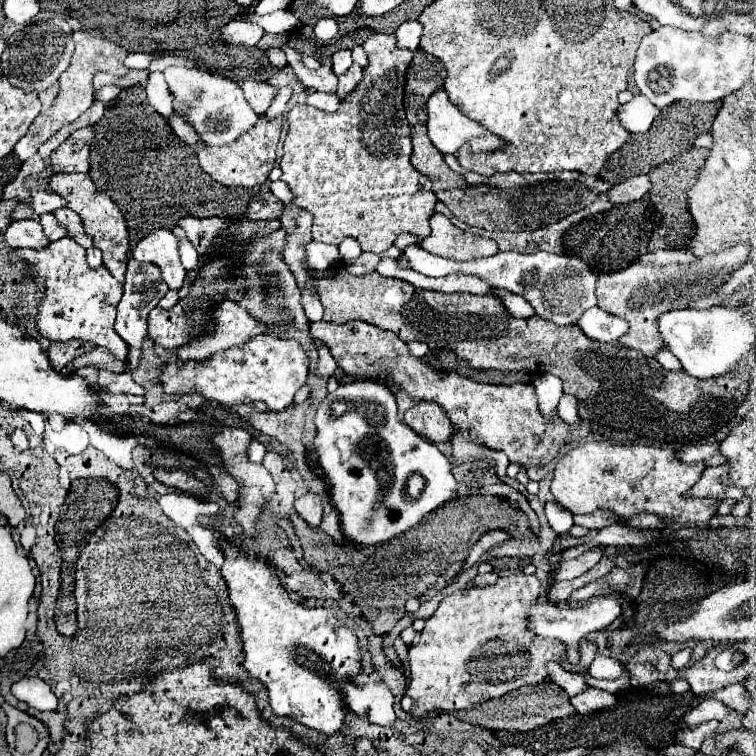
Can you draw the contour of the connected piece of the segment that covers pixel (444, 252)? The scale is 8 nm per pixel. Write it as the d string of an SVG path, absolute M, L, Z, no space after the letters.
M435 213L431 217L431 229L431 235L419 243L419 247L429 253L457 261L467 261L473 257L491 257L497 253L497 243L493 239L471 235L455 227L445 215Z

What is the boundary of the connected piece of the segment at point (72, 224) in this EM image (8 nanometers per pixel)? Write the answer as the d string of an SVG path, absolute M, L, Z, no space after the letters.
M63 207L63 209L57 209L57 211L55 211L55 217L57 217L59 225L61 225L61 227L65 227L67 237L75 239L75 243L83 245L85 249L87 249L87 247L93 247L93 239L85 233L83 223L81 223L81 217L79 217L77 213L73 213L71 209Z

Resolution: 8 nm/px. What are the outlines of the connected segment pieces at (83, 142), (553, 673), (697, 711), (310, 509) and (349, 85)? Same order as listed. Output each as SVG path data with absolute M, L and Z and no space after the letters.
M83 127L75 131L53 153L53 165L63 165L63 173L87 173L91 141L93 141L93 127Z
M547 663L547 673L549 673L549 679L559 685L567 695L577 695L581 693L583 689L587 689L587 683L583 679L583 675L577 675L577 673L571 673L567 669L563 669L559 663Z
M705 699L705 701L699 703L699 707L691 709L689 713L685 713L681 721L683 721L687 727L697 727L697 725L701 725L701 723L705 723L705 721L711 721L711 719L721 721L727 713L729 713L729 711L727 711L727 707L725 707L723 703L713 701L713 699Z
M307 493L301 499L295 501L295 511L299 513L299 517L317 527L321 523L321 513L323 513L323 505L321 505L321 497L317 493Z
M351 65L349 67L349 71L345 73L345 75L341 75L339 77L339 89L337 89L337 97L343 101L357 85L359 85L359 81L361 81L361 77L363 77L363 69L359 67L359 65Z

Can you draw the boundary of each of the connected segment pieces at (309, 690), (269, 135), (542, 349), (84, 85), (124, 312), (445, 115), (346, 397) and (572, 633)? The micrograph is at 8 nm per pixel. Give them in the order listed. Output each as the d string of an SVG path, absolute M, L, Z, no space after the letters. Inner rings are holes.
M227 539L221 541L221 549L225 553L221 573L239 617L245 651L243 665L267 687L273 713L291 717L325 735L339 733L347 711L341 699L341 683L361 671L361 653L355 633L345 627L331 609L303 607L291 601L269 563L249 559Z
M259 117L253 131L245 133L237 143L225 145L225 147L209 147L201 151L201 169L209 173L215 181L227 185L227 187L255 187L263 185L267 181L269 171L275 165L275 147L281 133L281 117L275 121L267 121L267 117Z
M301 211L295 217L295 231L287 233L283 257L291 267L301 289L313 289L319 295L319 301L325 307L325 321L329 323L347 323L353 319L367 321L379 329L397 333L405 343L423 341L429 349L449 349L459 359L465 359L473 369L499 369L499 371L531 371L531 373L553 373L563 381L563 391L573 395L579 401L579 417L589 423L607 425L621 431L633 431L643 439L649 439L653 445L669 445L671 449L681 449L683 445L697 443L713 435L719 427L727 425L735 417L735 373L727 377L715 377L715 381L695 379L681 371L669 371L661 367L653 357L625 347L621 343L599 343L591 341L577 325L559 327L553 321L545 321L537 315L531 319L511 317L501 301L491 295L469 295L469 293L435 293L417 289L407 281L383 277L377 271L355 277L343 263L331 265L327 273L315 273L307 269L305 263L305 245L311 241L311 213Z
M87 31L73 33L73 41L75 41L75 53L71 57L71 65L67 67L67 71L59 79L59 93L57 93L53 105L37 115L37 119L31 123L27 135L21 137L19 143L13 149L19 155L21 161L33 157L37 153L37 149L53 133L57 133L63 125L73 123L81 113L85 113L91 107L91 103L93 103L93 77L95 77L97 71L107 71L107 73L113 73L117 77L121 77L121 75L127 73L127 69L121 65L123 59L125 59L125 55L127 55L127 51L123 47L115 45L113 41L109 41L105 37L95 37L95 35L87 33Z
M128 256L127 273L123 283L123 297L117 305L117 319L115 319L115 331L121 335L121 339L129 347L127 355L127 371L133 373L141 361L141 345L147 335L147 315L151 309L157 307L157 303L163 299L163 295L169 291L167 283L161 277L161 271L153 263L139 263L132 256Z
M441 87L437 89L429 101L427 101L427 133L429 133L429 139L431 143L441 151L441 153L451 153L455 155L457 149L465 143L471 143L471 149L473 151L495 151L497 147L503 147L503 143L499 141L499 137L491 135L483 125L467 119L447 97L447 91Z
M355 379L351 383L339 385L335 393L329 393L319 403L315 413L315 425L317 425L317 437L315 437L317 463L329 483L331 503L339 513L339 525L343 535L357 545L379 545L397 537L407 529L411 529L413 525L417 525L427 513L431 513L433 509L437 509L439 505L457 495L455 493L457 483L451 473L449 459L431 441L423 439L409 425L403 425L397 419L395 395L381 381ZM335 401L345 401L351 405L351 409L347 409L341 417L335 417L331 413L331 403ZM411 473L419 473L425 477L425 489L413 501L407 499L407 489L405 489Z
M595 597L593 601L585 603L583 607L579 609L561 609L559 605L547 605L547 603L541 603L537 601L527 617L529 617L529 623L527 627L539 635L539 637L545 637L545 639L559 639L561 643L567 645L567 655L569 655L569 663L571 665L577 665L579 663L579 641L595 631L595 629L605 629L609 623L613 623L621 613L621 607L617 603L615 597Z

